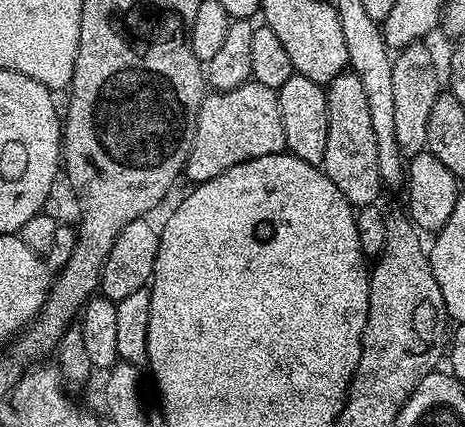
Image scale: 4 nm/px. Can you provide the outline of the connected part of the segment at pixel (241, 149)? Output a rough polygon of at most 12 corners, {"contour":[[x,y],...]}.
{"contour":[[277,91],[206,93],[183,174],[200,184],[284,150]]}

